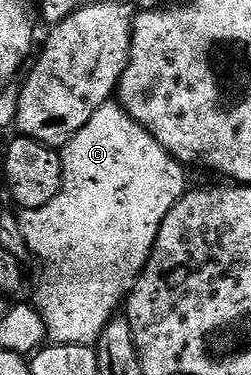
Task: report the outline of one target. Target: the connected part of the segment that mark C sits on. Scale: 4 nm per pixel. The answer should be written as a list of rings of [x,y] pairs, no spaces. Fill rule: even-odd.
[[[115,100],[97,108],[89,124],[62,147],[61,153],[61,192],[57,192],[45,208],[23,210],[19,226],[32,256],[43,269],[33,305],[45,324],[48,339],[61,346],[94,347],[104,328],[116,317],[118,310],[115,309],[124,305],[136,278],[147,267],[147,258],[155,246],[165,216],[169,216],[188,189],[187,178],[181,163],[161,148],[155,137],[137,124],[133,116],[126,114]]]

